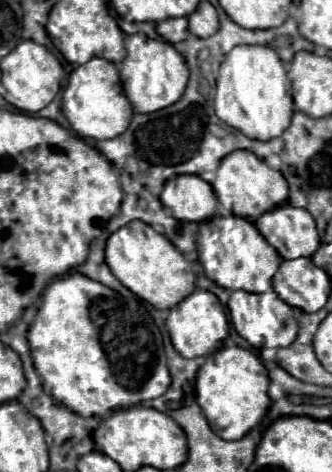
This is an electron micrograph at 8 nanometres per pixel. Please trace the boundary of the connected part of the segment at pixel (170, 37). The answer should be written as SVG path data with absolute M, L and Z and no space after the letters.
M180 17L180 19L166 19L166 21L156 25L156 31L168 43L184 41L190 35L190 31L188 31L188 19L184 19L184 17Z

